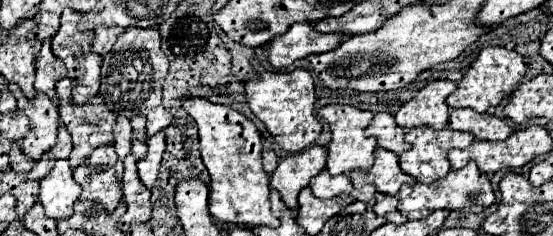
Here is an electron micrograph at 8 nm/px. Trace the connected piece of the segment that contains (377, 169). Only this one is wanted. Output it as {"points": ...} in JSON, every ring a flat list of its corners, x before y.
{"points":[[376,149,374,151,374,165,366,171,350,171,348,177,352,181,354,187,362,187,366,183,374,185,380,193,386,193,386,195,396,195,398,189,408,183,408,185,414,185,416,179,412,179,410,175,406,175,400,165,398,165,398,157,392,153,392,151,386,151,386,149]]}

